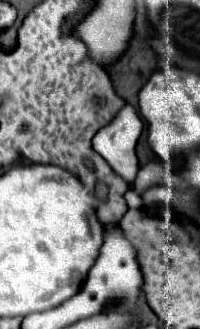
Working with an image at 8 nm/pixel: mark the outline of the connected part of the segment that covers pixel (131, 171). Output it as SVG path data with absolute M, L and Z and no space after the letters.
M126 103L115 118L93 136L93 150L129 184L139 170L135 146L143 130L139 113Z

